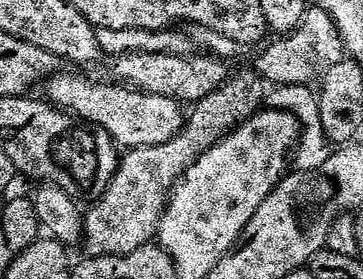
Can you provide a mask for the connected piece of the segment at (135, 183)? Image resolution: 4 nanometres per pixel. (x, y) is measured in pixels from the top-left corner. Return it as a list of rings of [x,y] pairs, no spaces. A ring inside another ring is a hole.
[[[253,68],[242,69],[239,73],[231,72],[226,80],[213,89],[208,95],[193,102],[191,111],[185,118],[182,130],[168,143],[159,145],[135,145],[127,148],[121,154],[116,171],[108,183],[108,187],[93,202],[94,205],[84,213],[82,222],[82,231],[84,234],[84,246],[86,253],[91,257],[100,257],[103,255],[113,255],[116,253],[127,253],[136,251],[141,245],[151,244],[155,240],[158,220],[162,218],[162,210],[166,208],[167,200],[170,196],[170,190],[174,188],[179,177],[186,172],[194,160],[208,147],[212,147],[222,137],[225,137],[235,125],[245,121],[248,111],[254,111],[259,108],[258,102],[258,84],[260,78]]]

